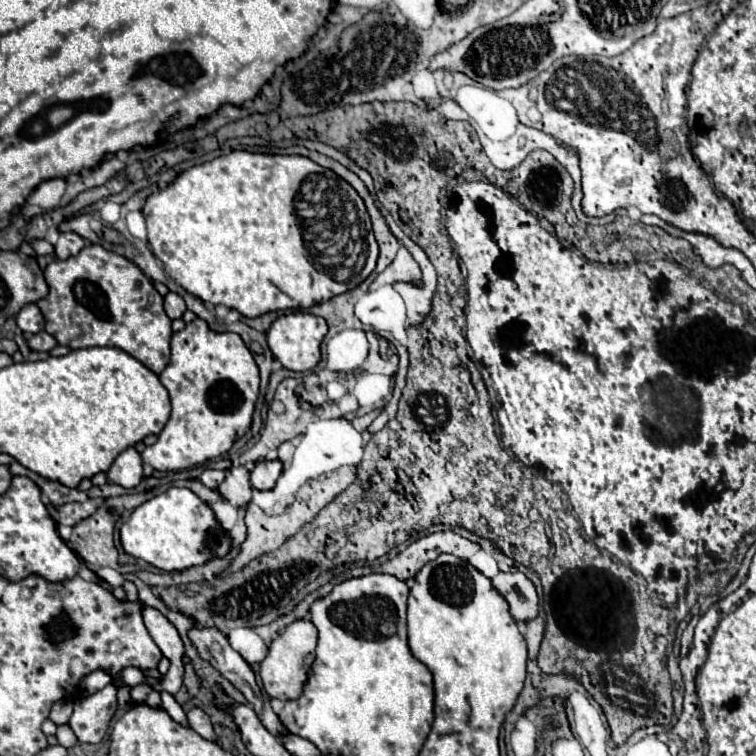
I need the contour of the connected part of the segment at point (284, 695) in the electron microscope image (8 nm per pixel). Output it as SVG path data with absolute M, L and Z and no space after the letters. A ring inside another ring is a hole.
M306 619L294 621L284 629L284 633L280 633L272 641L266 659L260 663L260 677L270 697L288 701L288 699L298 699L302 695L304 683L310 675L310 667L316 659L316 641L318 641L318 629L314 627L312 621Z

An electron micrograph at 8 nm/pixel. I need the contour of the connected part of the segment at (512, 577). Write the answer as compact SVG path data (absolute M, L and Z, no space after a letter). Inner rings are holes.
M498 573L492 585L506 597L516 621L526 623L538 617L538 593L524 573Z

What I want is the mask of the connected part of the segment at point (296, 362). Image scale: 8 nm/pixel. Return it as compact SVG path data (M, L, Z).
M294 311L294 313L278 317L272 323L266 337L268 337L268 345L274 353L274 357L286 369L290 369L290 371L308 371L308 369L314 369L320 361L320 343L322 343L326 333L328 333L328 325L326 325L326 321L322 321L322 317L316 317L312 313Z

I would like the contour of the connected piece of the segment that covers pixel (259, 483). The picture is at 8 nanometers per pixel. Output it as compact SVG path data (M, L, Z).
M278 459L276 461L260 461L260 463L256 463L254 471L250 473L250 485L260 491L272 489L280 475L282 475L282 463Z

